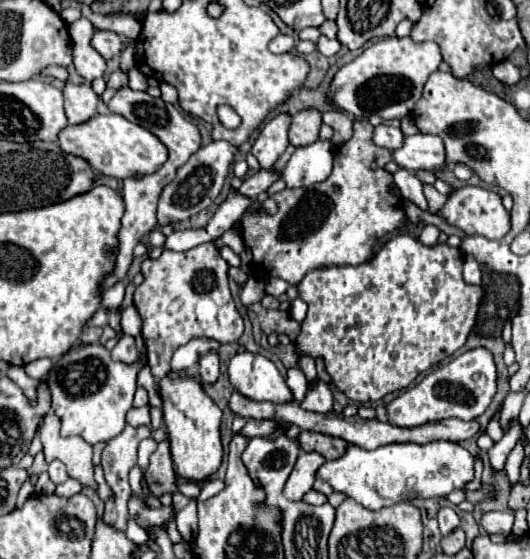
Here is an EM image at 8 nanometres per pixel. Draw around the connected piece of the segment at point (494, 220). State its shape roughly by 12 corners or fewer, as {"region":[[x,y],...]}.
{"region":[[465,185],[441,215],[469,237],[509,233],[497,193]]}

